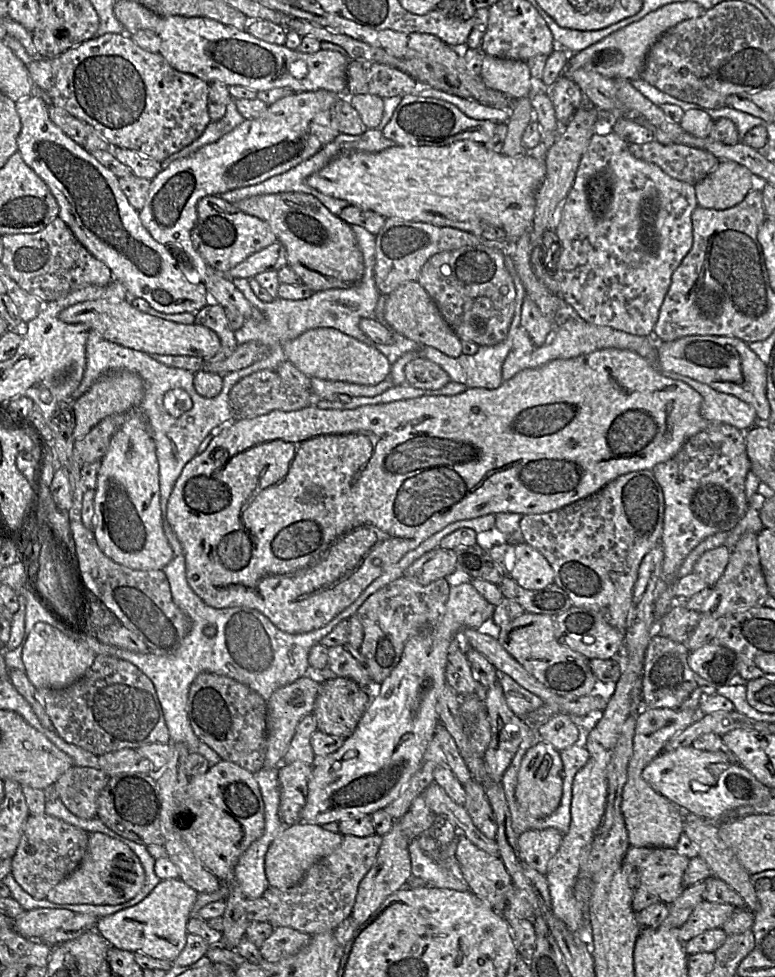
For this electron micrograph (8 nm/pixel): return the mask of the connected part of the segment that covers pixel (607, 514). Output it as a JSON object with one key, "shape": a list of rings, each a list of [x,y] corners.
{"shape":[[[645,469],[621,475],[597,492],[560,509],[525,514],[520,529],[524,543],[538,550],[550,563],[555,574],[554,583],[568,594],[573,606],[601,613],[611,626],[625,633],[639,566],[644,556],[661,544],[664,513],[662,488],[653,472]]]}

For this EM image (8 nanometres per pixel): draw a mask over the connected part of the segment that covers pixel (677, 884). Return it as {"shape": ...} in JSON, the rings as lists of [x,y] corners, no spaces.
{"shape":[[[631,846],[624,858],[622,869],[633,888],[638,886],[656,895],[666,904],[671,904],[684,890],[683,876],[689,858],[677,852],[675,848],[633,847]]]}

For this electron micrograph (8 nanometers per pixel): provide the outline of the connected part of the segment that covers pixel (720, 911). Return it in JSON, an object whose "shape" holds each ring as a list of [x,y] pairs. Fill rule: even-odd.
{"shape":[[[703,899],[679,928],[677,937],[685,943],[707,930],[721,928],[735,909],[728,903],[713,903]]]}

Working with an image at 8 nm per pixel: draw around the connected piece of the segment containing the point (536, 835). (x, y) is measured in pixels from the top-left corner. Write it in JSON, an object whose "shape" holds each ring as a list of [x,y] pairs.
{"shape":[[[556,828],[528,829],[518,835],[522,862],[545,875],[549,861],[560,848],[563,834]]]}

